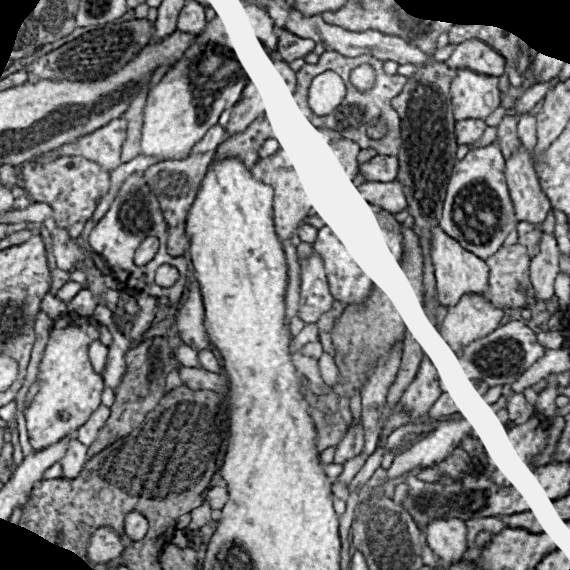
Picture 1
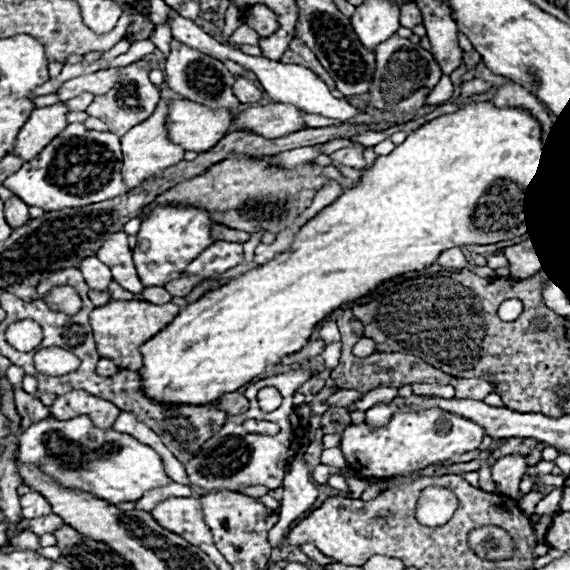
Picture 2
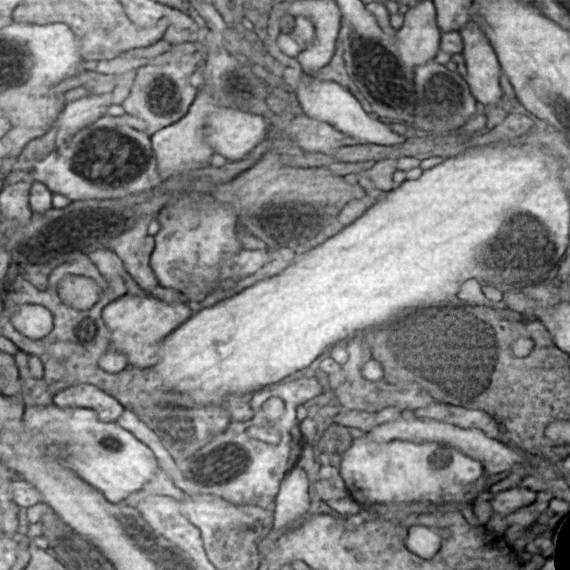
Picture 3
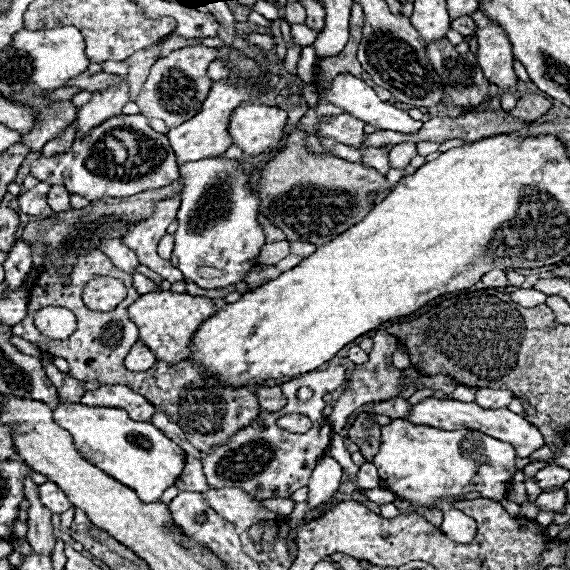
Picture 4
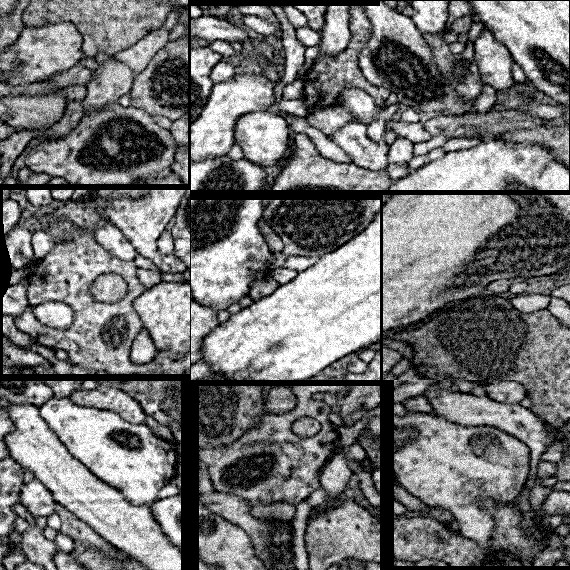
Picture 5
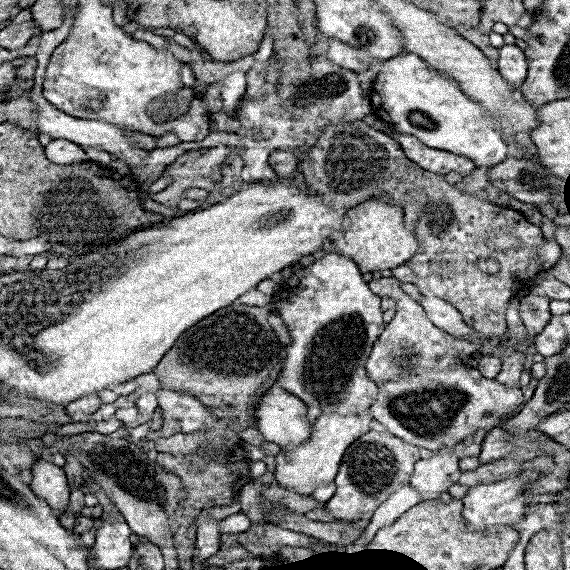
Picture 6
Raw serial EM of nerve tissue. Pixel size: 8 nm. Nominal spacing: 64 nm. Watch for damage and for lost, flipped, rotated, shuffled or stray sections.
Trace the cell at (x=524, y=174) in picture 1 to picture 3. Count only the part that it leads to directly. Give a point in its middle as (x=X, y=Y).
(x=87, y=109)

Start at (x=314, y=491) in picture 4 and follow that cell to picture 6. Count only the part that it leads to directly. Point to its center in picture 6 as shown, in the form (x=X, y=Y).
(x=233, y=85)

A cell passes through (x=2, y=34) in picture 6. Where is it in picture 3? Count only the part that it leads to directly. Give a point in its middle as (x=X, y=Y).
(x=526, y=517)

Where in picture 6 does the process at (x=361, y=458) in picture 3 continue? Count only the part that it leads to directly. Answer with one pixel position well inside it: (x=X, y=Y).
(x=100, y=73)

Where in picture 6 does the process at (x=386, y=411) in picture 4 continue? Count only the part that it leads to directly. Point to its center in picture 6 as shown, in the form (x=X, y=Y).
(x=144, y=142)

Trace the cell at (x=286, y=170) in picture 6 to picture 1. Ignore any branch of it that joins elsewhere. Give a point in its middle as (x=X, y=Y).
(x=177, y=242)

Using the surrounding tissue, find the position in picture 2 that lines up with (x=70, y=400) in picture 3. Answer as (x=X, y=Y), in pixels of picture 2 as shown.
(x=67, y=408)

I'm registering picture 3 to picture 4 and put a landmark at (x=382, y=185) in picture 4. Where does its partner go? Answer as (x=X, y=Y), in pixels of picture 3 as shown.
(x=363, y=198)

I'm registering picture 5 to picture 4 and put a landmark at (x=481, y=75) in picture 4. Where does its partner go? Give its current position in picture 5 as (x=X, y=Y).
(x=479, y=75)

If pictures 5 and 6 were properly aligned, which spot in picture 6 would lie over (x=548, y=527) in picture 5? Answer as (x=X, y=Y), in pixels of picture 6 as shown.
(x=26, y=15)

